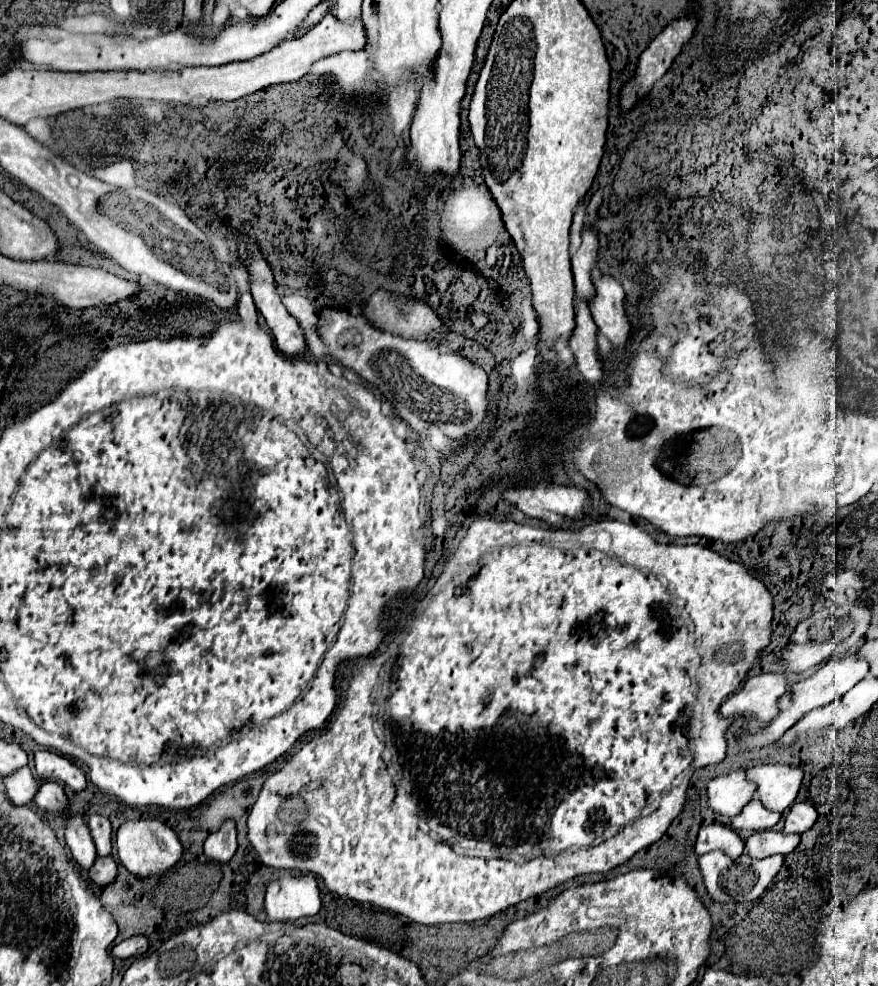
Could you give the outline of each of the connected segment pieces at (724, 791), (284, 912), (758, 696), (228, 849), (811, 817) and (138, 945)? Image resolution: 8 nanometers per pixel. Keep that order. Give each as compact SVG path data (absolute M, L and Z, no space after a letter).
M744 771L714 777L708 783L708 807L728 819L738 815L742 807L752 799L752 795L754 783L746 781Z
M286 875L266 887L266 913L270 921L296 921L320 911L320 891L312 875Z
M782 673L756 675L720 707L720 713L724 717L742 717L748 721L770 721L778 715L776 701L786 691L788 685Z
M226 821L220 831L212 833L204 843L204 855L218 863L228 863L236 853L236 827L232 821Z
M800 801L800 803L794 803L790 809L788 809L788 817L784 821L784 833L804 833L808 831L818 819L818 813L814 809L812 803L808 801Z
M132 935L130 939L124 939L122 943L112 947L112 957L128 959L128 957L136 957L136 955L146 953L146 949L148 949L146 937L144 935Z

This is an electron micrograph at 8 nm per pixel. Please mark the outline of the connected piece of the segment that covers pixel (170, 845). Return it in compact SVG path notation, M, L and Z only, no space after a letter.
M140 819L140 821L126 821L120 825L116 833L116 847L120 863L136 877L152 877L172 869L182 857L182 843L178 835L164 823L156 819Z

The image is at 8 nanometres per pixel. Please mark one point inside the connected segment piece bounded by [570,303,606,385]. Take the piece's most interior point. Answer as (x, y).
(583, 343)

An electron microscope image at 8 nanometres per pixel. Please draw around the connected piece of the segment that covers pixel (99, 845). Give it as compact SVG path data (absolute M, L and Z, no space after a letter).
M92 815L88 819L88 827L90 827L90 833L94 837L98 855L100 857L110 855L112 853L112 825L110 825L110 821L102 815Z

